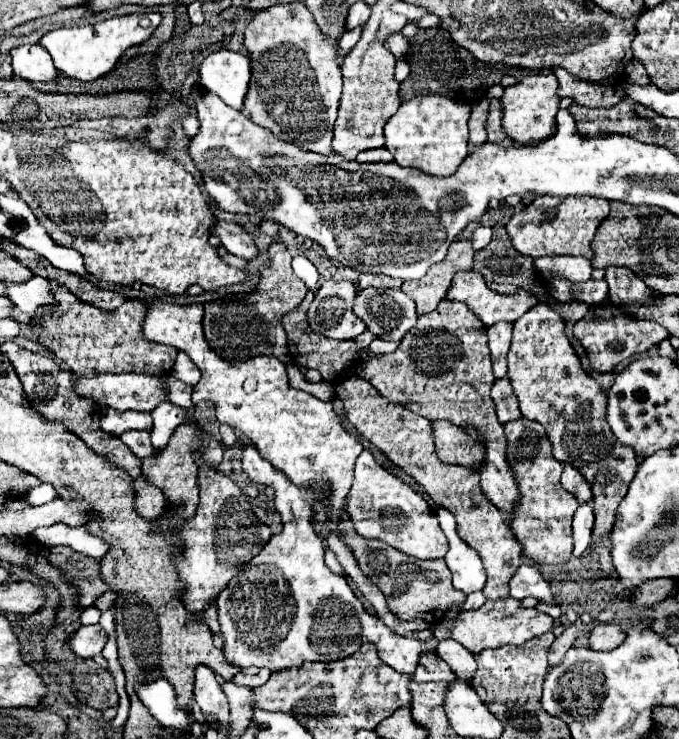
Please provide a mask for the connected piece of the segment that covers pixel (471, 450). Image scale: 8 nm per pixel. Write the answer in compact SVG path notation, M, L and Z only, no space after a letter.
M435 422L435 448L437 456L449 464L463 464L477 470L477 464L483 460L483 446L469 436L463 428L457 428L449 422Z

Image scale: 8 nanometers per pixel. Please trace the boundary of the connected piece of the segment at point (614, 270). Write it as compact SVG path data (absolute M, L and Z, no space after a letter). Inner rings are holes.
M609 266L605 268L605 282L609 284L609 300L615 306L647 302L651 296L651 288L645 286L629 268L625 266Z

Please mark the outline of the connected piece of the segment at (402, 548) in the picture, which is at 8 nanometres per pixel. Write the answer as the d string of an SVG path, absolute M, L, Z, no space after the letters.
M363 450L355 462L355 478L351 492L345 500L345 510L349 512L355 530L363 538L385 540L399 552L405 552L413 558L443 558L449 550L443 530L439 528L437 516L421 494L407 486L397 476L389 474L383 466L375 462L371 452Z

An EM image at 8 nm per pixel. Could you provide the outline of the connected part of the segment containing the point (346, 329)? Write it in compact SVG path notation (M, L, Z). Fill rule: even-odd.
M347 280L323 282L307 312L307 322L313 332L337 340L353 340L359 336L367 326L351 310L355 292L355 286Z

